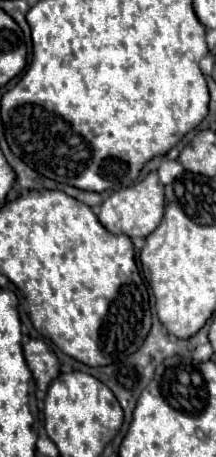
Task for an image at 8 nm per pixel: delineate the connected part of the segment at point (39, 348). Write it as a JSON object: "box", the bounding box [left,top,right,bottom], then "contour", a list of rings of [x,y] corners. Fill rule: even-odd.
{"box":[24,340,60,392],"contour":[[[30,340],[30,342],[24,344],[24,358],[26,358],[26,364],[30,366],[30,370],[36,378],[36,386],[42,392],[46,392],[50,382],[60,372],[60,364],[58,364],[56,354],[48,348],[46,342]]]}

